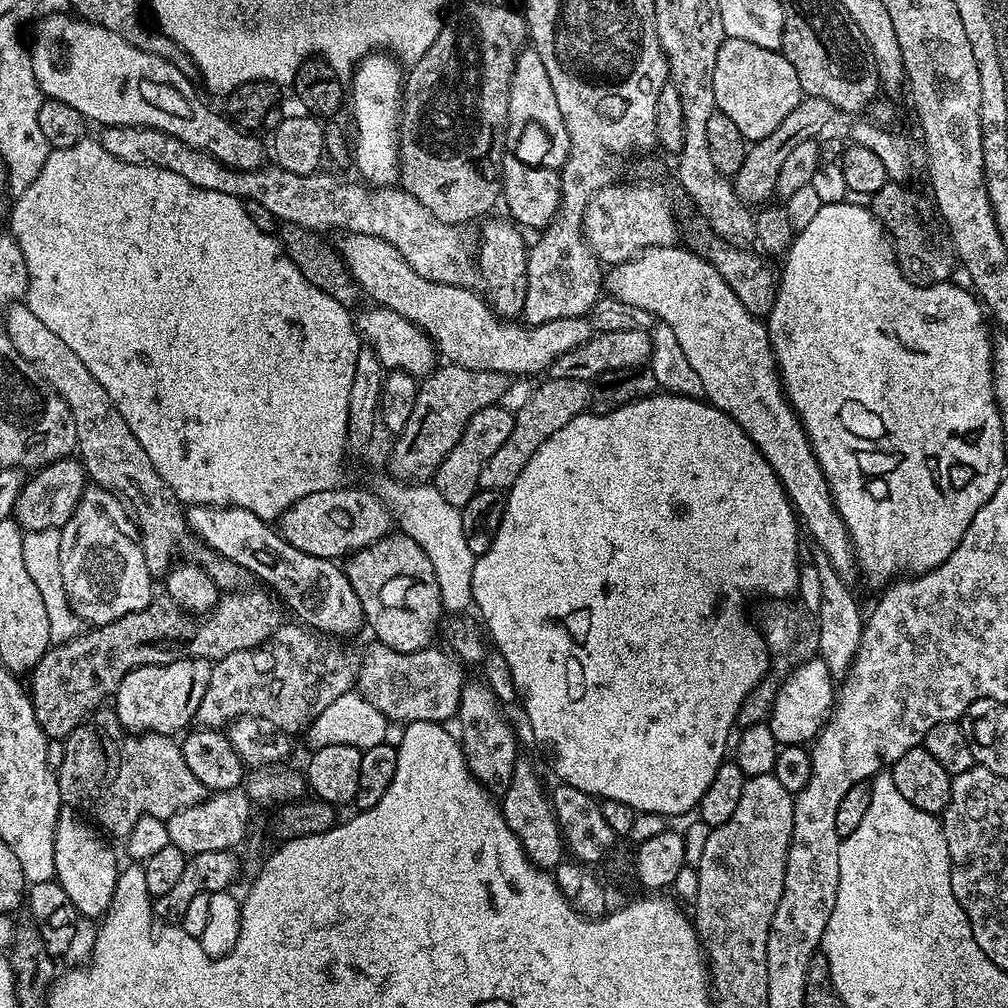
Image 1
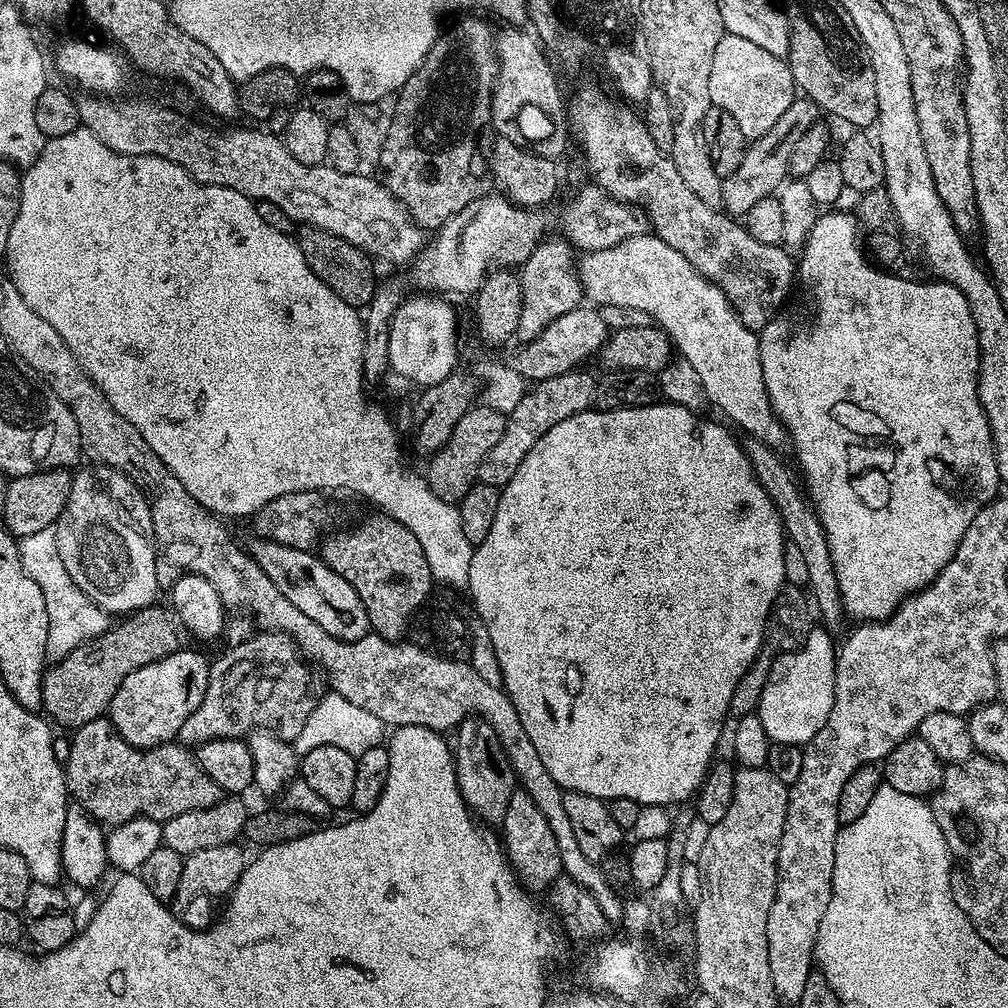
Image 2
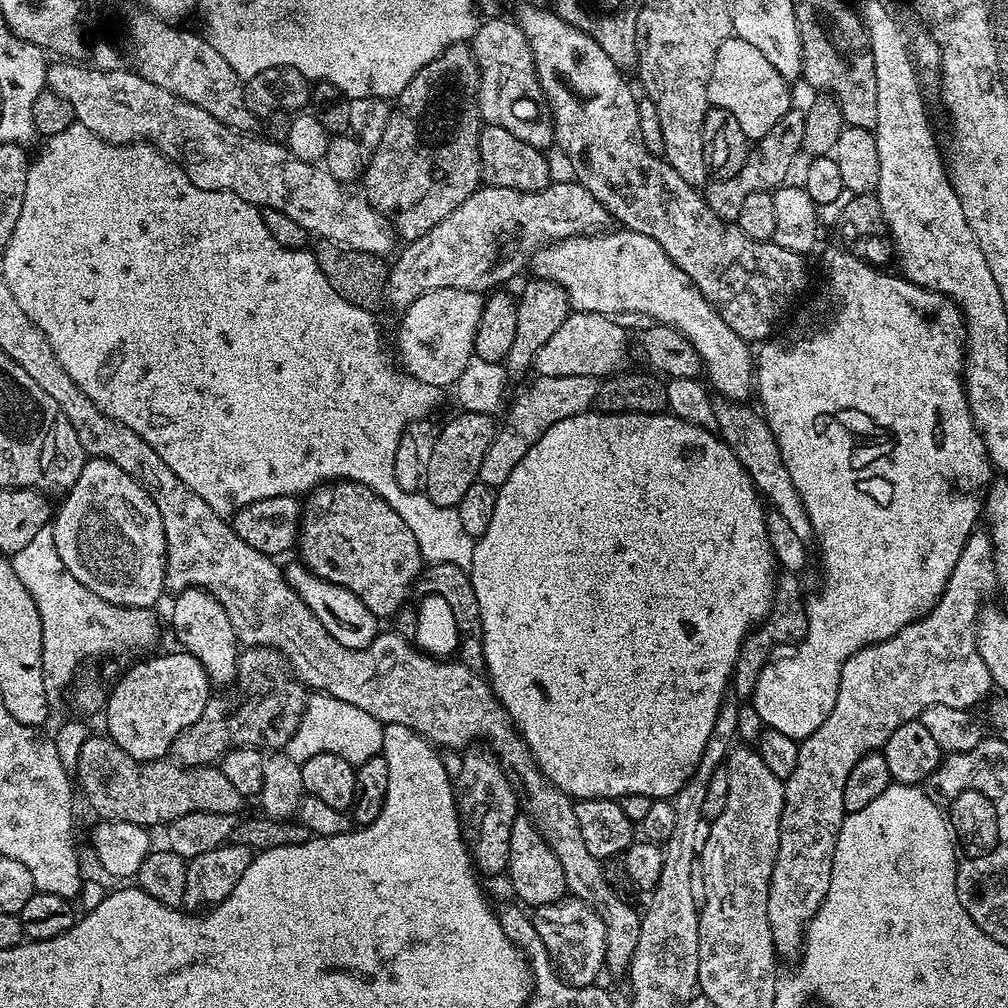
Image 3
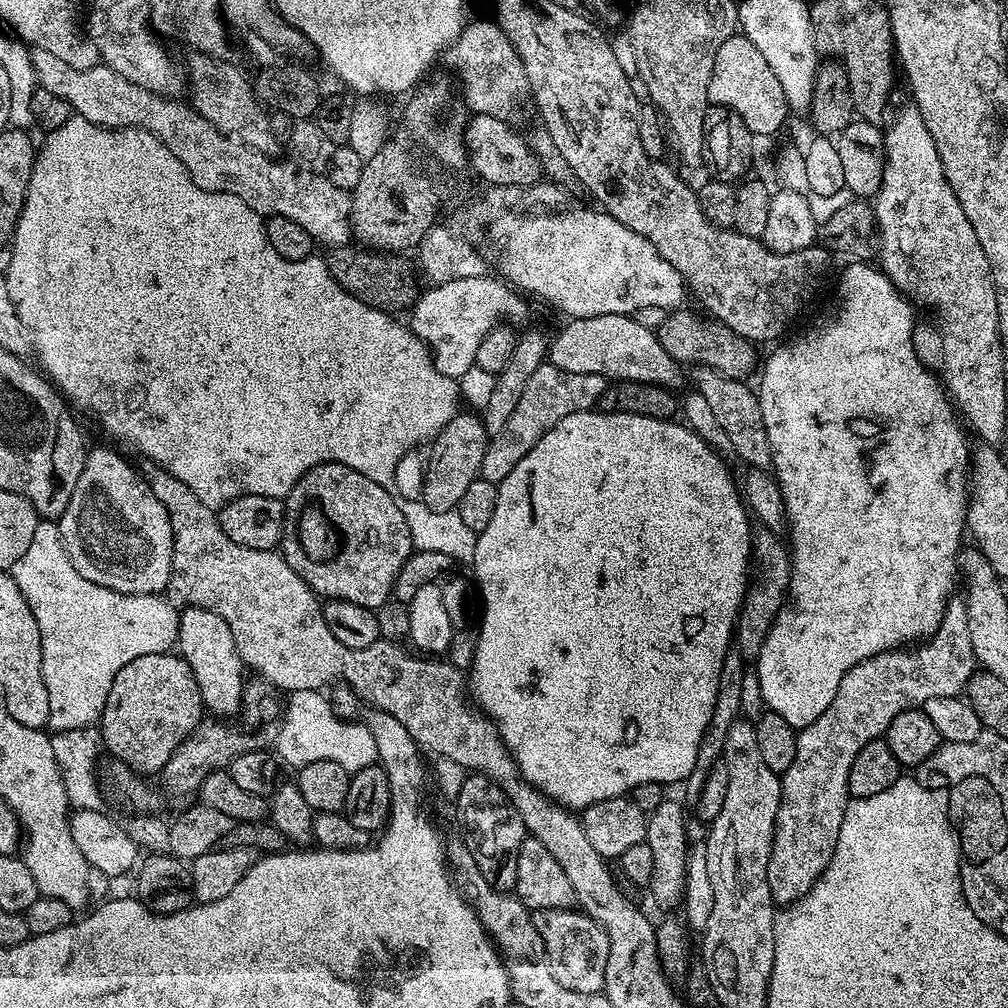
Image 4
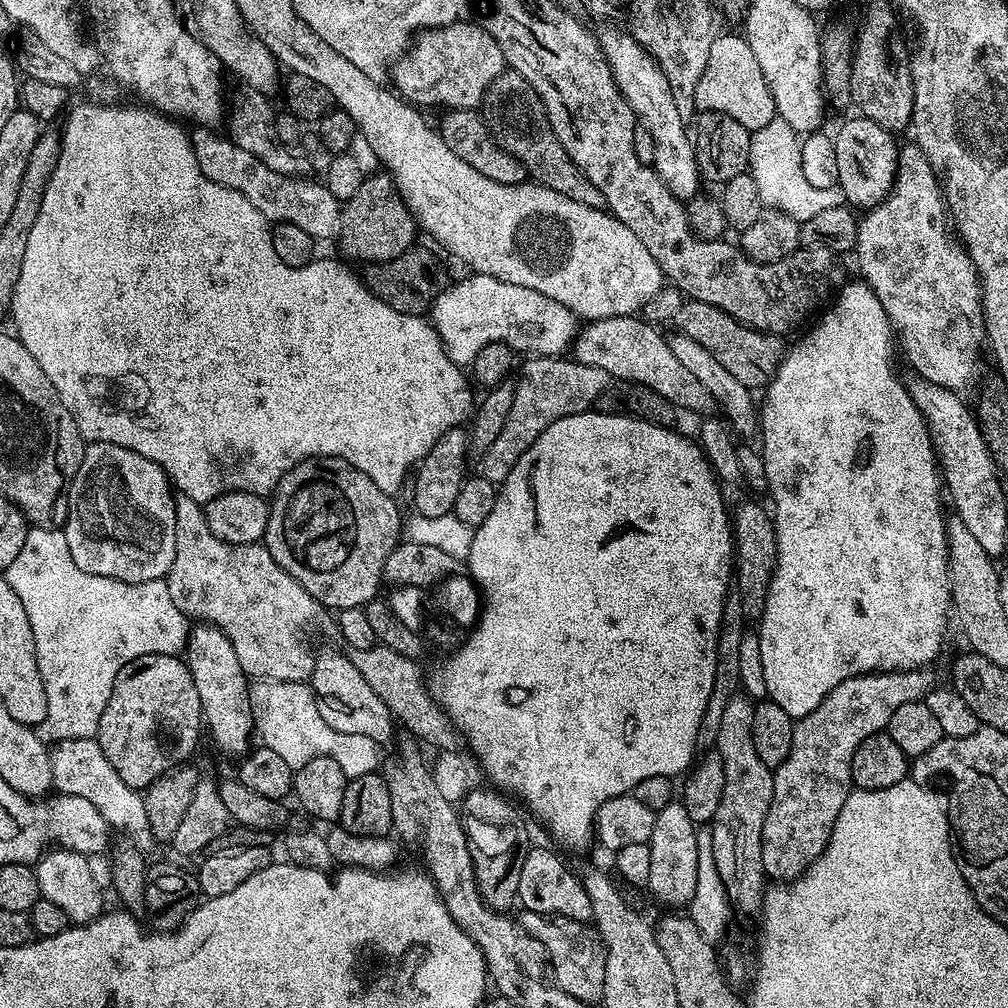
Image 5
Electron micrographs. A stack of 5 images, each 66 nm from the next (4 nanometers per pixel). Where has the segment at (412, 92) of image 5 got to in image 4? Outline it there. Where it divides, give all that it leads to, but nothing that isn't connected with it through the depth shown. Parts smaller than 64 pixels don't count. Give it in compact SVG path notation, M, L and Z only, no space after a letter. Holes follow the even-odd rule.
M476 20L473 24L472 21L465 23L456 43L447 49L446 56L456 60L455 75L462 89L464 103L469 109L478 116L508 120L516 108L516 103L523 96L527 97L530 89L522 58L518 58L518 50L514 50L510 38L506 38L499 24L488 20Z

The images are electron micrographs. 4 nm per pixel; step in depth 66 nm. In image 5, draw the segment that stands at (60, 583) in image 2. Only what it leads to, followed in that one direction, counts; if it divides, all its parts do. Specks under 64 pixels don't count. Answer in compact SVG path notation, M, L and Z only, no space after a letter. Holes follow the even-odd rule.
M59 528L29 530L22 550L18 550L18 558L10 562L2 576L10 590L22 598L26 618L30 618L30 630L34 630L38 674L42 674L42 686L46 690L46 718L42 718L38 726L40 739L45 742L95 737L102 722L102 710L106 710L112 697L118 670L122 670L126 662L134 662L134 658L146 654L180 656L187 649L190 620L174 606L167 579L131 584L86 574L86 570L78 570L74 558L70 558L66 534Z

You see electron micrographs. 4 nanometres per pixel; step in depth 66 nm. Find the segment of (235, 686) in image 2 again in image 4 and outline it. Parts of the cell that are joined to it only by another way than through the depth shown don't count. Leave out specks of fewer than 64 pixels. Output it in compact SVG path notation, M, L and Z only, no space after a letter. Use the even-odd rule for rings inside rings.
M249 679L245 683L244 699L235 718L229 720L224 718L201 719L200 725L180 743L178 750L170 754L170 762L166 762L162 770L163 791L167 795L169 792L172 796L195 797L205 778L227 769L228 763L237 754L271 749L280 739L281 719L281 693L264 679Z

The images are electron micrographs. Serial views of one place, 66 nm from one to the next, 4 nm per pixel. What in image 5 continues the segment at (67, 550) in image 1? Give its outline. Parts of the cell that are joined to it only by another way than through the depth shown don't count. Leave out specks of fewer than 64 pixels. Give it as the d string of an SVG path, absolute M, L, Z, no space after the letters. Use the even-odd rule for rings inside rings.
M89 443L80 458L78 474L74 474L72 484L68 488L68 517L62 529L66 534L66 546L70 550L70 558L78 565L78 570L86 570L86 574L98 574L106 578L114 578L122 582L137 584L138 582L150 582L151 580L163 580L168 575L170 566L174 562L174 542L176 541L176 496L174 485L169 479L164 468L150 458L142 458L134 450L126 450L126 446L117 444Z

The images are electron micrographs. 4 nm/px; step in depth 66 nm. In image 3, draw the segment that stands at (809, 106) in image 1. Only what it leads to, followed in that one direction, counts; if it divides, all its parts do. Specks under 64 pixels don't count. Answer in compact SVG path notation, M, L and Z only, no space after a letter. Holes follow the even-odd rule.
M789 108L786 114L782 114L782 118L778 118L778 123L774 125L774 130L770 130L770 134L751 145L746 162L742 170L738 170L738 174L730 178L712 178L704 185L704 201L710 206L710 210L714 210L714 214L718 214L718 218L736 221L747 196L755 192L772 192L789 179L788 171L796 160L796 152L801 151L800 143L804 129L804 112L798 108Z

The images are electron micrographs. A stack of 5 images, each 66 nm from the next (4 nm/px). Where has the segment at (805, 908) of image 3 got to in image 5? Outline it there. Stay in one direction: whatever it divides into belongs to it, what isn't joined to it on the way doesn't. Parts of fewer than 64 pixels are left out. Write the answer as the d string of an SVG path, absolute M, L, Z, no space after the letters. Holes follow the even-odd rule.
M928 670L851 676L828 691L818 710L795 721L790 754L786 754L786 762L777 766L772 774L774 798L770 798L766 826L762 826L765 877L776 882L797 880L824 853L834 822L854 788L854 750L858 750L862 738L885 731L890 714L894 714L898 706L927 696L933 686Z

